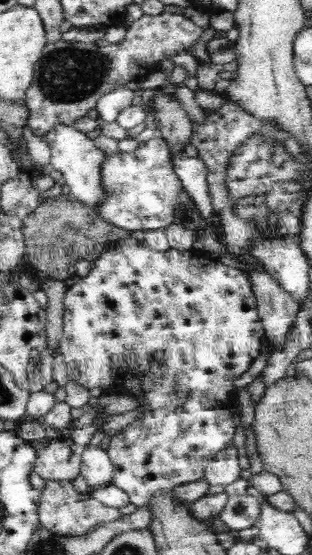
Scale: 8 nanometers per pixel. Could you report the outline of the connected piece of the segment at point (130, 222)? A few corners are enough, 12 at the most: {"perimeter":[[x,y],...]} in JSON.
{"perimeter":[[157,134],[102,164],[93,209],[117,229],[163,230],[178,192]]}

